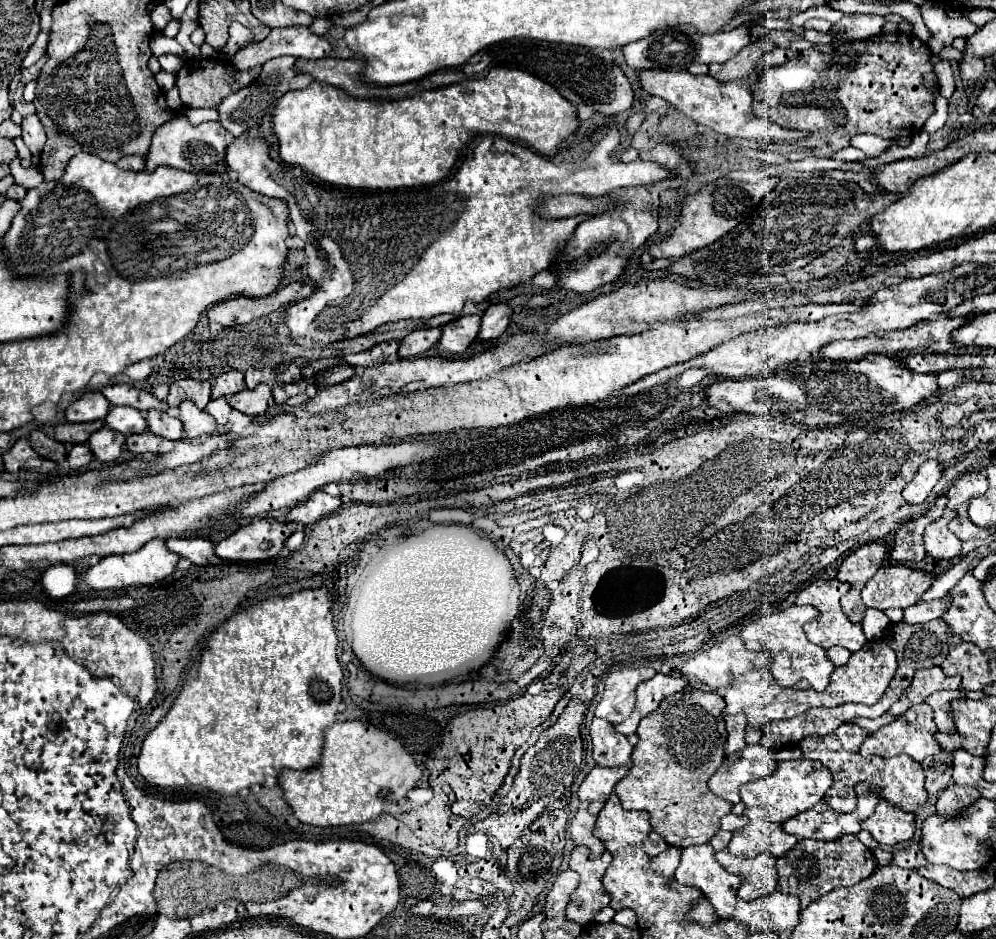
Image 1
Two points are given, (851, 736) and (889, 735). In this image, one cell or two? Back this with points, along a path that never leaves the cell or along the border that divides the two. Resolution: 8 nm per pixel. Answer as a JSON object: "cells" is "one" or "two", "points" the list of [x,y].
{"cells":"two","points":[[869,735],[860,746],[859,753],[864,758],[873,755],[881,756],[882,758],[908,755],[920,763]]}

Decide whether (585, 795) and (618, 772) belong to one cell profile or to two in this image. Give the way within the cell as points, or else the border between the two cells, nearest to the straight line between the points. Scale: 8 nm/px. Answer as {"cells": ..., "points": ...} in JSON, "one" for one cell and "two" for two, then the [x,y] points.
{"cells":"one","points":[[586,787],[604,786]]}

